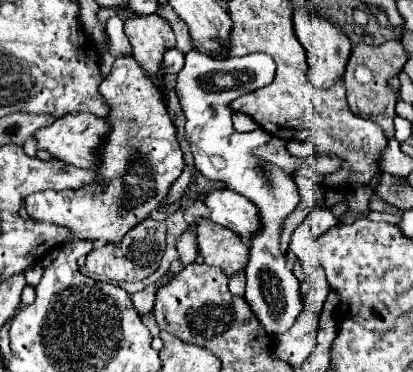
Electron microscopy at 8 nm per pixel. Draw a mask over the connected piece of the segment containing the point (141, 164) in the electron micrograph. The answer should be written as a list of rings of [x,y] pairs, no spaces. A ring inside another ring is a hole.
[[[132,56],[114,60],[112,72],[100,84],[100,92],[110,104],[108,122],[112,130],[102,146],[102,162],[96,168],[96,172],[108,180],[108,186],[104,186],[102,192],[96,192],[96,188],[82,188],[82,192],[80,190],[34,192],[26,198],[26,212],[30,218],[48,220],[48,222],[70,228],[74,232],[74,238],[80,238],[80,240],[118,242],[130,228],[134,228],[138,222],[148,218],[150,212],[158,208],[158,204],[164,200],[174,180],[182,174],[184,158],[176,140],[176,128],[168,116],[160,90],[156,88],[154,80],[142,72],[142,68]]]

